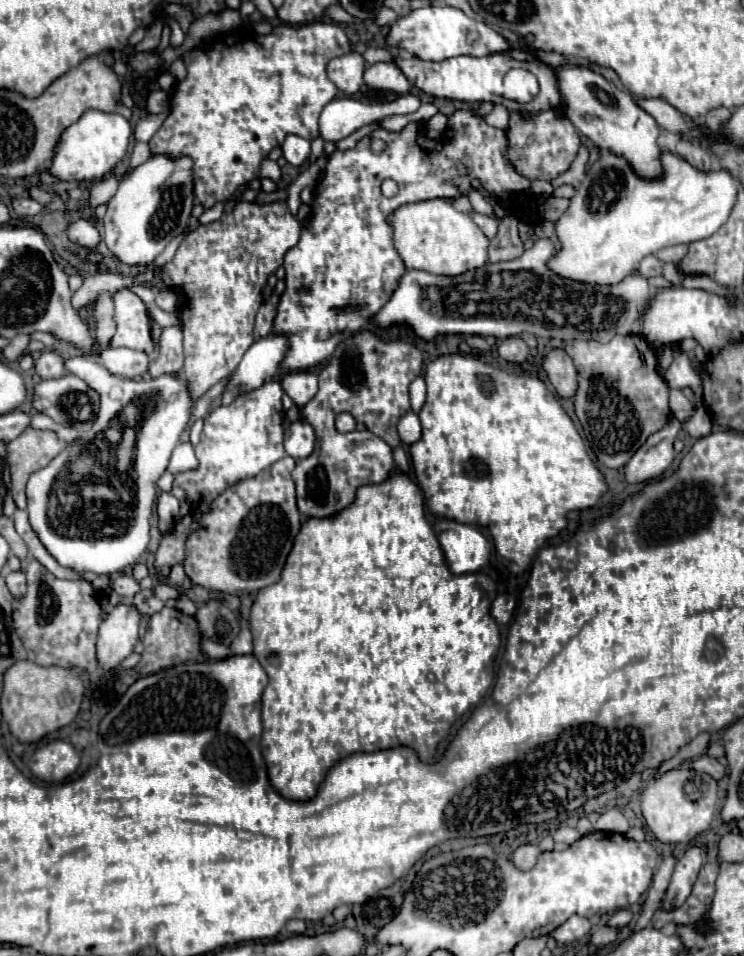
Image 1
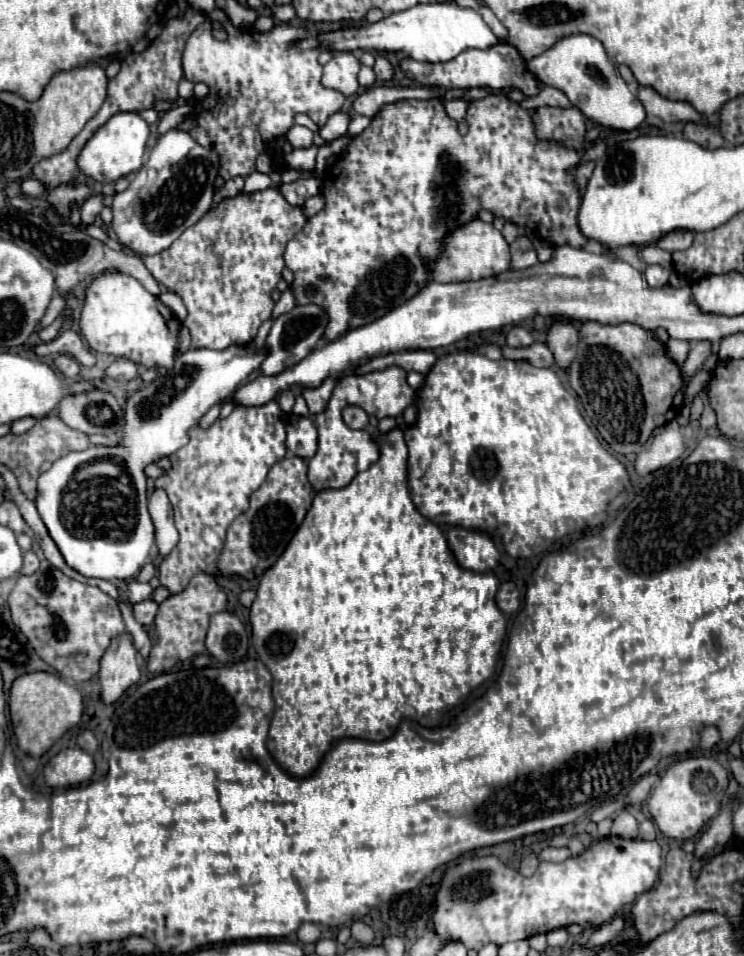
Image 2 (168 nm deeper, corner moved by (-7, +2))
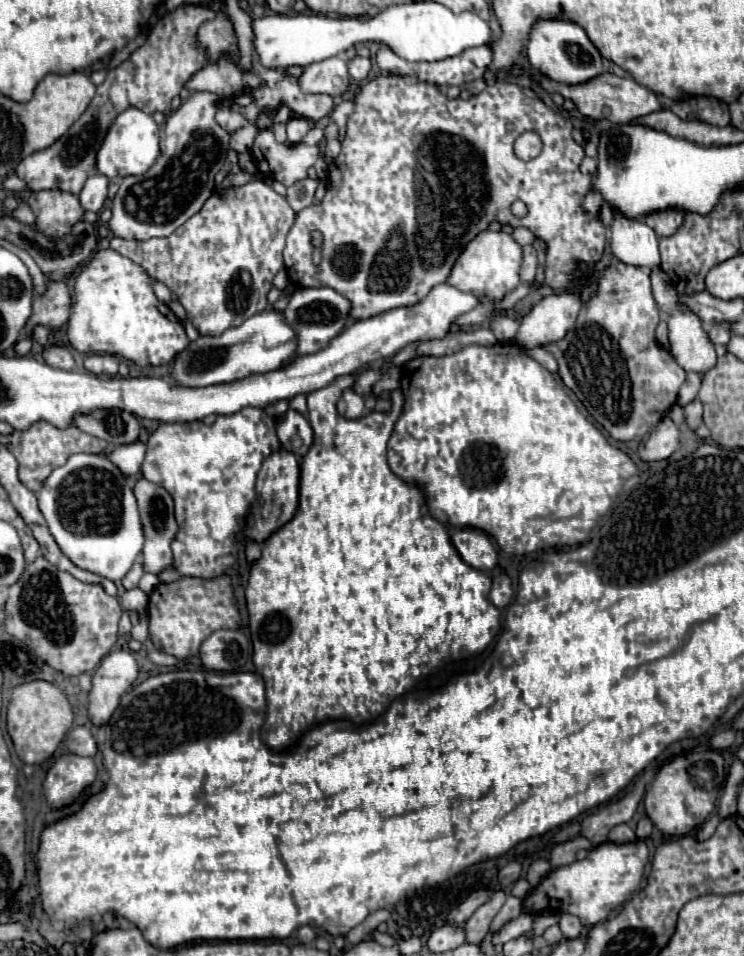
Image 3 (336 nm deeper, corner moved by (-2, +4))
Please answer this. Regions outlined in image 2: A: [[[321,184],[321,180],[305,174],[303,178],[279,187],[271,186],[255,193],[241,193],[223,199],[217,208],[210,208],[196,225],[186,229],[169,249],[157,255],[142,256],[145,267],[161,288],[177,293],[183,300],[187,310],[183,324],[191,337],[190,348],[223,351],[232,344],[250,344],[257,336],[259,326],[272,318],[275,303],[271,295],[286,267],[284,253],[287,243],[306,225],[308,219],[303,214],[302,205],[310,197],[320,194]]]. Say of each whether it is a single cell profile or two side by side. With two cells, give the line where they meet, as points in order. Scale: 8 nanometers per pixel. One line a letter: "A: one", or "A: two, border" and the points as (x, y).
A: two, border (277, 187), (289, 203), (301, 207)

